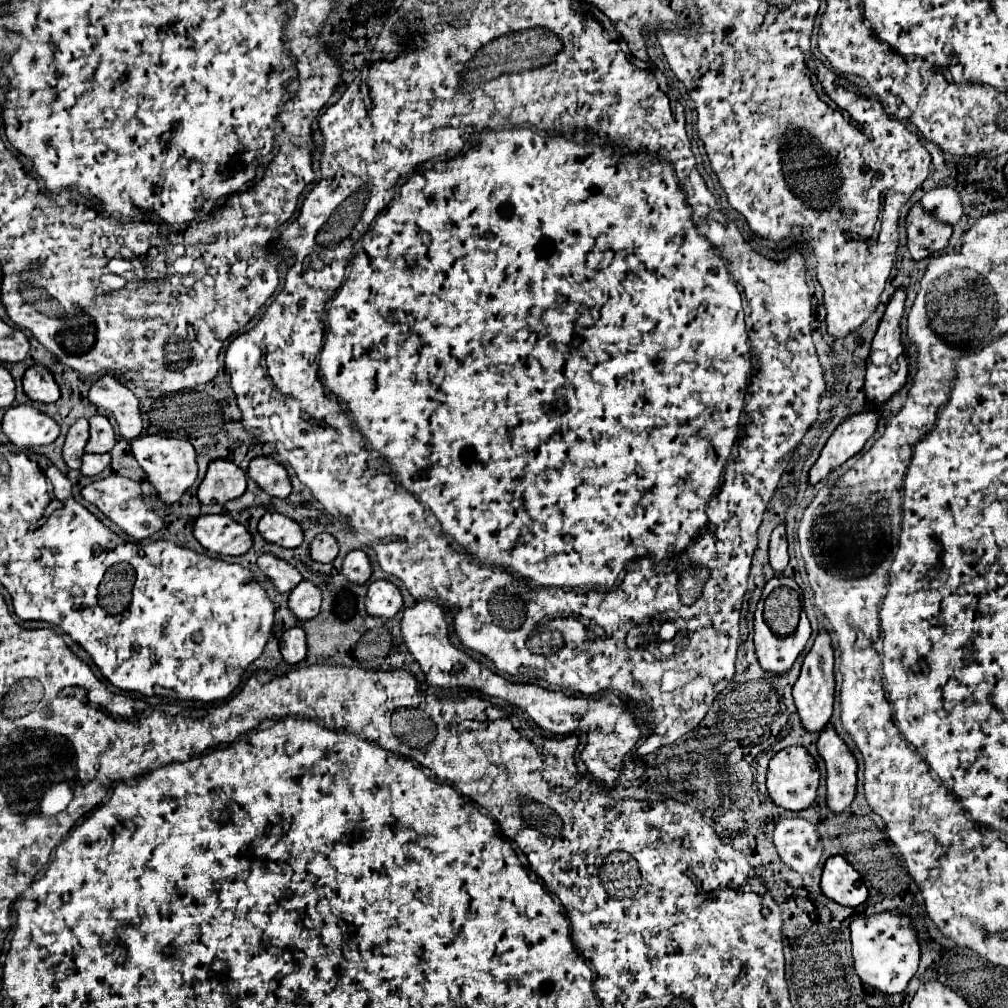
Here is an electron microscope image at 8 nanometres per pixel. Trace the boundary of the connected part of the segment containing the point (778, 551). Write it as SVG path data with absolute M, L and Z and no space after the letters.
M778 525L772 531L770 537L770 565L776 573L782 573L782 569L788 565L788 541L786 541L786 525Z

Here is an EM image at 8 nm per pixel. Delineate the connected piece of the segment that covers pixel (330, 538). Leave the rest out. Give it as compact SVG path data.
M320 533L314 537L310 545L310 555L318 563L332 563L338 555L338 543L336 537L330 533Z

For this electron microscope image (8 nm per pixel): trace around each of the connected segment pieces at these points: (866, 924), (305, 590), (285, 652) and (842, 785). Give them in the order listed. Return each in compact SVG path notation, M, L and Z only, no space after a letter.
M886 911L866 919L854 919L850 923L850 931L856 973L862 983L876 987L884 995L902 993L918 971L920 961L920 943L916 929L912 927L912 917L900 911Z
M302 581L290 591L290 611L300 621L314 619L320 613L320 605L322 605L322 593L310 581Z
M292 627L280 637L280 651L286 663L298 663L306 657L306 633L302 627Z
M830 723L820 731L818 753L828 769L828 807L834 813L842 813L856 795L856 759Z

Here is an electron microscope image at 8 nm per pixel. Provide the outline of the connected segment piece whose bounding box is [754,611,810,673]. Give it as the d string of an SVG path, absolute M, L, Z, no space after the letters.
M802 611L800 615L800 623L796 627L796 631L792 631L792 635L784 637L784 639L778 639L780 635L772 635L772 639L766 639L766 641L758 641L758 637L754 637L754 643L756 643L756 653L760 651L768 651L768 657L760 657L760 665L764 667L764 671L770 671L770 673L786 673L796 657L802 653L802 649L806 647L806 641L810 637L810 621L806 617L806 613Z

